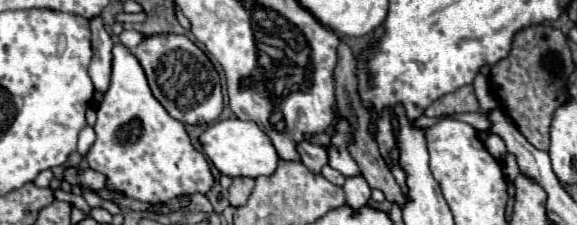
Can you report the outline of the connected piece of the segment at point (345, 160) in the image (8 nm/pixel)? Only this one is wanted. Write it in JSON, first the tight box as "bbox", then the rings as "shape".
{"bbox":[328,120,360,176],"shape":[[[336,120],[334,124],[334,134],[330,136],[330,148],[328,148],[328,158],[330,166],[342,172],[344,176],[356,176],[360,172],[356,160],[350,156],[346,144],[350,144],[350,124],[346,120]]]}

